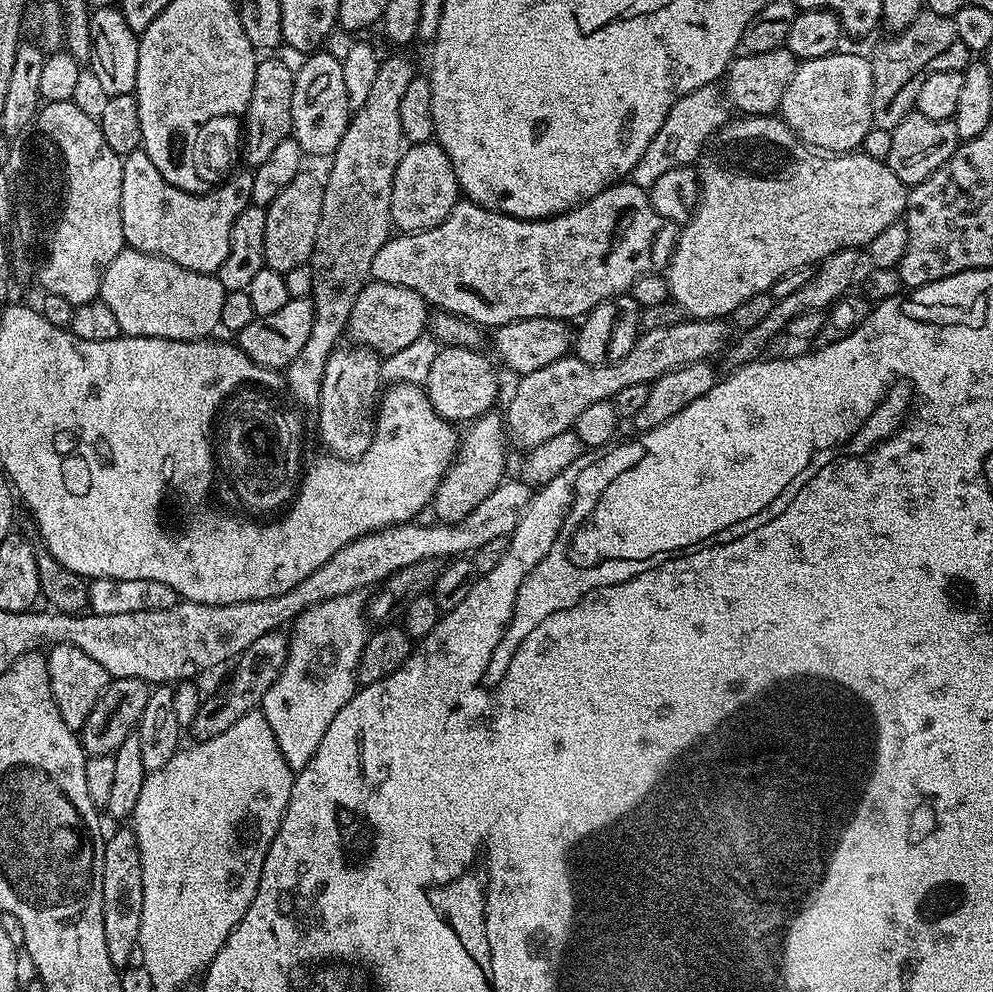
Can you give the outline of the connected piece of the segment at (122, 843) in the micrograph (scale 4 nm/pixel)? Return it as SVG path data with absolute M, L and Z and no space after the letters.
M120 826L116 833L109 835L104 842L104 861L102 862L102 931L106 933L106 950L110 953L110 962L114 962L114 966L117 970L123 970L133 963L132 952L137 951L140 942L140 927L142 926L142 858L140 857L140 851L138 850L138 838L131 827Z

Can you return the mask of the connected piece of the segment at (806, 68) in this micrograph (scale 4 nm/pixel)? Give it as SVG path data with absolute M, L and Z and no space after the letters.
M837 50L826 54L826 58L802 60L797 63L794 78L790 78L790 86L786 86L786 94L782 94L779 117L790 126L802 143L813 150L824 154L854 152L863 145L868 131L873 128L872 122L872 61L867 55L859 56L856 52Z

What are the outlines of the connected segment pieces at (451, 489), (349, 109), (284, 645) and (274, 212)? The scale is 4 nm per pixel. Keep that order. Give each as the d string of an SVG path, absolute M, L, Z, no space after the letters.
M499 411L485 412L477 420L471 421L458 440L458 451L452 465L446 470L438 490L432 496L431 511L436 511L435 519L442 524L462 522L466 514L478 510L482 498L490 498L494 490L504 483L504 440L506 444L506 420Z
M317 50L303 57L304 65L295 69L294 102L292 103L292 137L302 146L305 157L331 157L346 134L348 121L354 109L346 94L346 81L342 75L343 59Z
M283 631L262 634L255 642L246 646L244 653L235 661L236 673L228 680L228 685L221 692L213 696L205 695L200 702L198 714L194 714L194 722L190 729L193 741L218 738L222 730L230 730L238 718L242 718L247 712L257 711L263 705L266 698L266 690L278 682L282 670L288 661L289 637Z
M302 170L274 198L274 202L266 205L266 254L264 263L279 272L294 270L294 266L302 266L312 259L314 242L318 238L318 222L322 218L322 198L324 197L324 180L316 177L309 170Z

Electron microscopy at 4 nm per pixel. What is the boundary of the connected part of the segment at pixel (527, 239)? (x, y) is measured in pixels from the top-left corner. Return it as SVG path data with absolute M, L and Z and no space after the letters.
M631 182L611 184L606 190L602 190L602 194L590 198L582 206L557 216L551 216L545 220L514 218L501 212L486 210L474 203L473 200L461 198L456 201L454 210L438 226L434 226L425 232L396 234L389 238L382 246L382 250L378 250L378 254L374 254L371 279L382 284L402 286L403 288L414 290L423 300L427 300L433 309L441 312L452 312L456 316L472 320L481 326L487 326L487 324L499 326L501 324L509 324L515 320L546 318L547 316L555 320L572 322L572 319L575 321L577 318L587 316L590 309L598 306L602 301L611 300L613 296L627 293L631 289L632 283L638 277L645 276L651 272L663 273L668 267L668 261L672 258L673 250L676 249L677 235L678 225L666 218L662 218L662 214L658 214L658 210L654 210L654 206L649 202L647 191Z

